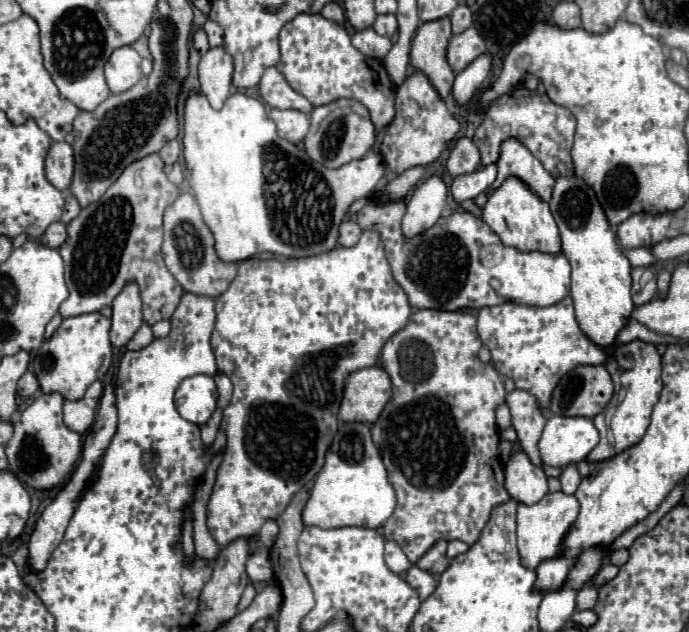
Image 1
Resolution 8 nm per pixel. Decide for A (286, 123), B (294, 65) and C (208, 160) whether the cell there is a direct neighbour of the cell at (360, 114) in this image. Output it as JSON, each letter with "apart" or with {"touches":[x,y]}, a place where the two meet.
{"A":{"touches":[307,130]},"B":{"touches":[359,103]},"C":{"touches":[328,167]}}

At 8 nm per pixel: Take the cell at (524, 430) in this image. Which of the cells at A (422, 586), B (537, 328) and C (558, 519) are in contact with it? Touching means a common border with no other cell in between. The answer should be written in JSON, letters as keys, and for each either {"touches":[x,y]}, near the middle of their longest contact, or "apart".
{"A":"apart","B":{"touches":[531,395]},"C":"apart"}

